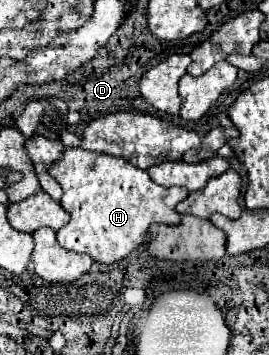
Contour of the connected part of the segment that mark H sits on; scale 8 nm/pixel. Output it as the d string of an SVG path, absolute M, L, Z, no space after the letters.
M66 148L62 158L50 164L50 176L60 182L60 206L70 214L70 222L56 232L58 244L66 250L88 254L100 264L112 264L128 256L148 238L150 224L178 224L180 214L174 208L188 196L182 186L158 186L146 170L132 166L128 160L82 148Z

